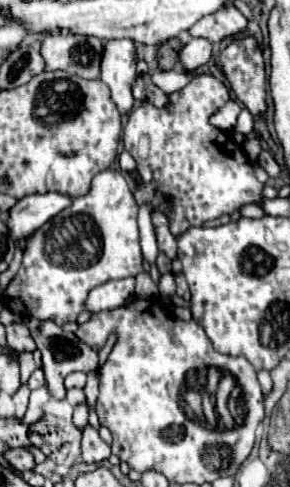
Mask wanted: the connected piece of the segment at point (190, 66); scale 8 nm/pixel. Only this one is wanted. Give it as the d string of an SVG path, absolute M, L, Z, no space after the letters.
M192 38L180 50L180 64L184 70L196 70L206 64L212 56L212 42L206 38Z

